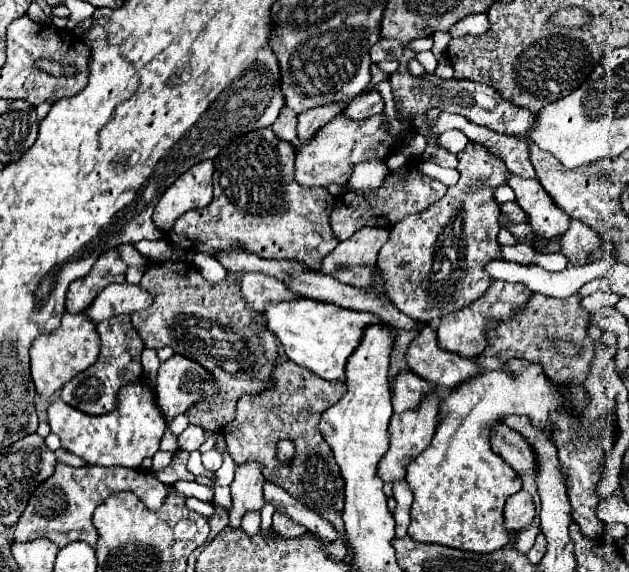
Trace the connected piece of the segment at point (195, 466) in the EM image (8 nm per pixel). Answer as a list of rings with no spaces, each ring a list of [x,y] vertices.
[[[190,452],[190,460],[188,460],[188,470],[194,474],[194,476],[208,476],[212,478],[212,472],[208,472],[202,462],[200,462],[200,452]]]

